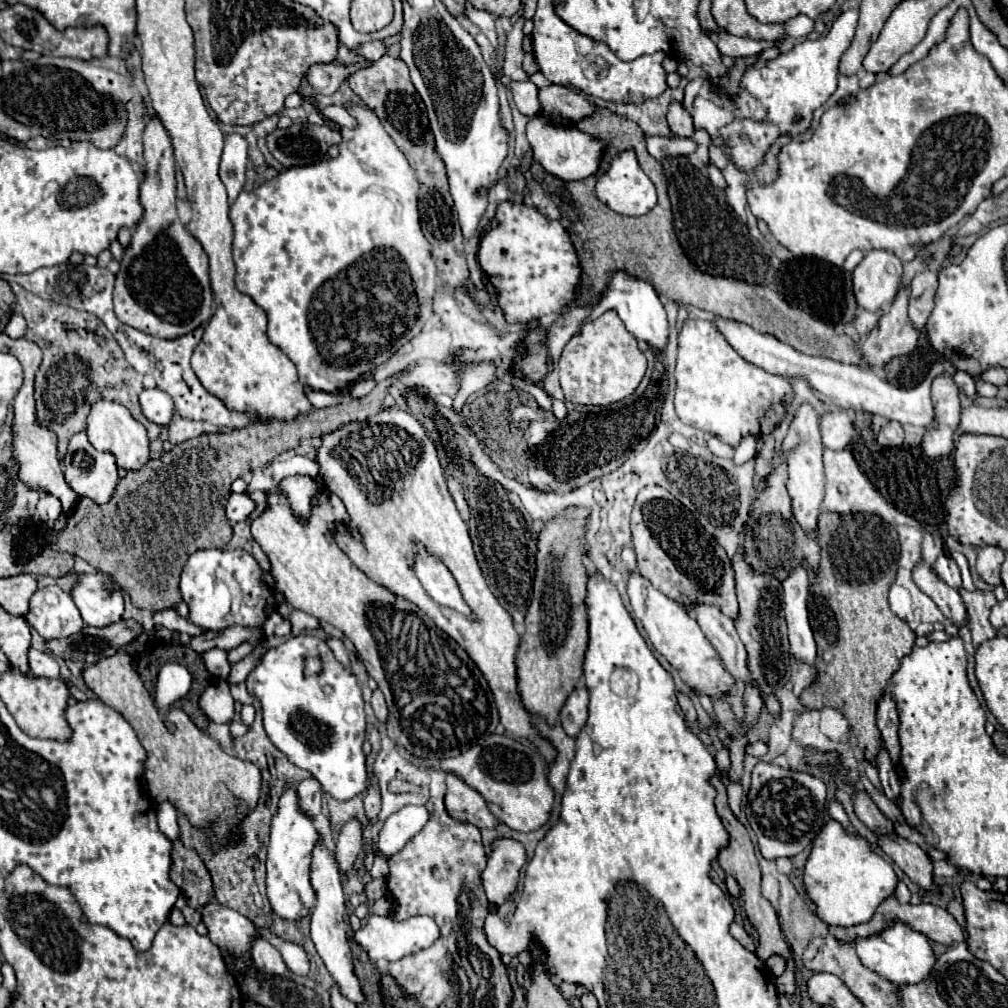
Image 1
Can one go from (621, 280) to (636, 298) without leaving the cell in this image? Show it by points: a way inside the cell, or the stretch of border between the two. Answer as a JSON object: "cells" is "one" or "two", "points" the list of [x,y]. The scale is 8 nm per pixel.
{"cells":"one","points":[[636,293]]}

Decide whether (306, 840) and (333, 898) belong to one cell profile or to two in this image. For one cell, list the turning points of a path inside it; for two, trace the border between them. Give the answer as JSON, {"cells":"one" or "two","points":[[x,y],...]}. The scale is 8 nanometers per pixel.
{"cells":"two","points":[[311,912],[316,902],[316,892],[311,884],[312,853],[318,846],[318,843],[323,840]]}

